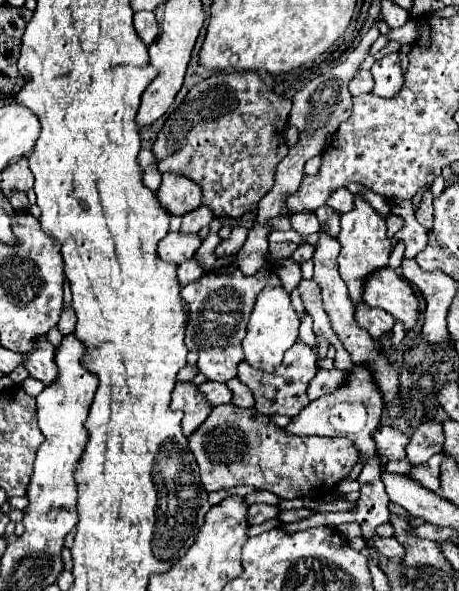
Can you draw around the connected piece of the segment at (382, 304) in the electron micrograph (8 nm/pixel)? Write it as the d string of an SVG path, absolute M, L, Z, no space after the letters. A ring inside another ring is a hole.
M385 268L369 276L365 284L365 304L381 308L401 320L409 332L419 320L419 300L409 282L405 282L393 268Z

